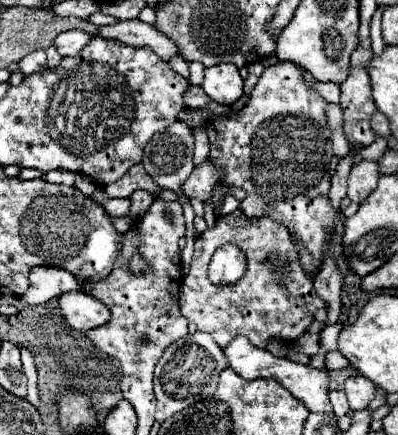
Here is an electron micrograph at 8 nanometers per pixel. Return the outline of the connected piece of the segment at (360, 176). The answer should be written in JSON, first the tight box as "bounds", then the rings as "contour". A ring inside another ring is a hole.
{"bounds":[348,162,380,204],"contour":[[[362,162],[354,166],[348,176],[348,198],[356,204],[364,202],[366,196],[376,188],[378,178],[380,174],[376,162]]]}

